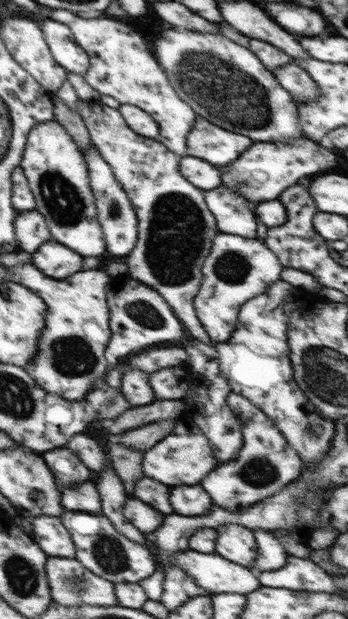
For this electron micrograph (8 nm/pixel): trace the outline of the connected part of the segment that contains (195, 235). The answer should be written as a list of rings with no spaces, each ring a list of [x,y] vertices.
[[[78,99],[77,112],[83,118],[92,144],[112,167],[116,180],[126,191],[138,217],[138,238],[132,252],[125,257],[128,274],[159,292],[176,314],[176,318],[184,324],[184,328],[188,328],[187,332],[192,338],[214,345],[194,312],[196,310],[194,297],[203,279],[201,268],[210,252],[213,238],[219,233],[215,216],[211,210],[208,210],[207,204],[204,204],[205,190],[194,186],[179,173],[180,155],[170,152],[160,141],[134,132],[118,109],[110,108],[102,102]]]

